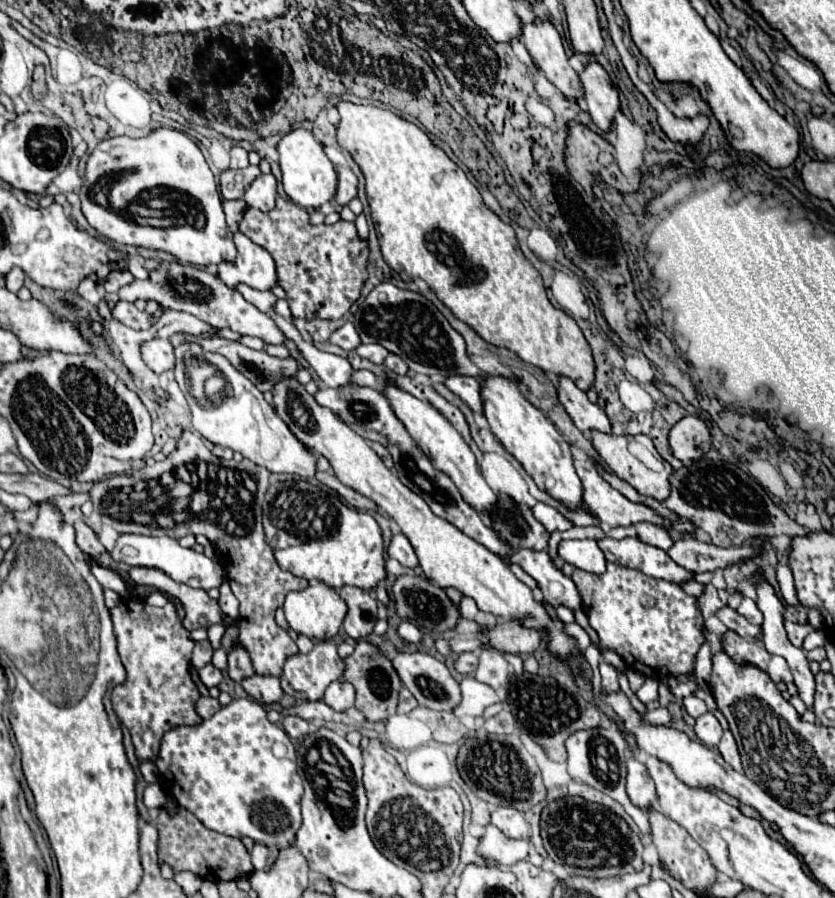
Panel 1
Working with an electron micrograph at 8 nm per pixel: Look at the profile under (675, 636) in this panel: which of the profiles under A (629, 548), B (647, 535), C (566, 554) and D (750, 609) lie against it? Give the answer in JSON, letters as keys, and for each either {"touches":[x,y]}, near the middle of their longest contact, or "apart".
{"A":{"touches":[643,573]},"B":"apart","C":{"touches":[593,573]},"D":"apart"}

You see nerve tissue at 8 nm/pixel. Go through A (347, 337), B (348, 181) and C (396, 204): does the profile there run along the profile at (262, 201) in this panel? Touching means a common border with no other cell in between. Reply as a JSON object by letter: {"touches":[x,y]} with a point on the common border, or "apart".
{"A":"apart","B":"apart","C":"apart"}

